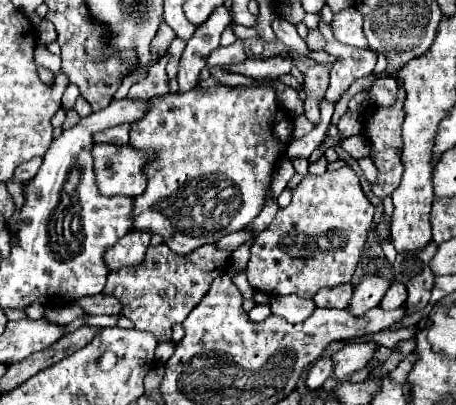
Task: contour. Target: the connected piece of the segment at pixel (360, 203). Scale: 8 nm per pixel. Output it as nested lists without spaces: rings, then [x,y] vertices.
[[[291,158],[291,164],[303,176],[303,182],[295,188],[291,204],[279,210],[273,222],[255,238],[245,270],[249,284],[269,298],[287,294],[313,298],[323,286],[351,282],[375,210],[349,166],[311,176],[305,158]]]

